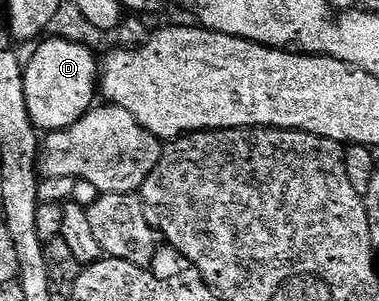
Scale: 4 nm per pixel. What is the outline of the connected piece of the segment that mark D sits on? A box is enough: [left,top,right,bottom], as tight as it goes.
[25,39,101,132]

